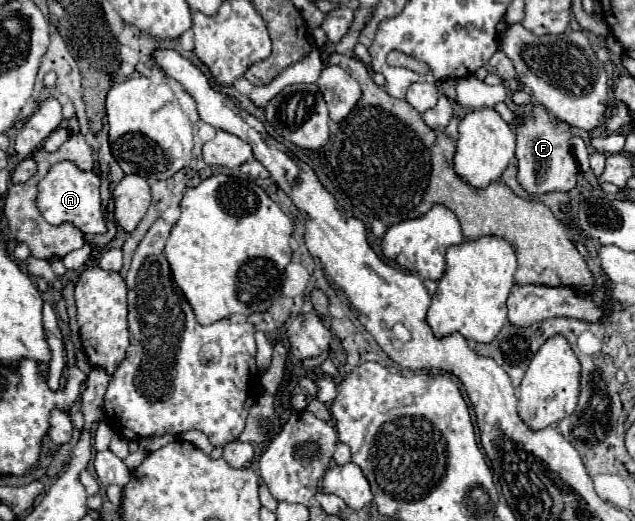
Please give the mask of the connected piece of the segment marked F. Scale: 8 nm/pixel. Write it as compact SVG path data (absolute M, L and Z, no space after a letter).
M543 112L539 116L525 118L515 130L515 134L517 134L517 166L519 166L517 178L519 178L519 184L529 194L573 190L579 174L579 166L575 156L569 150L571 132L567 124L561 124L561 126L551 124L551 114Z

